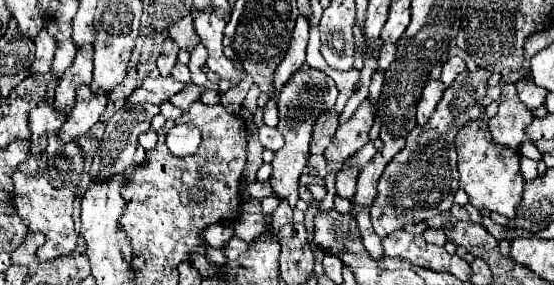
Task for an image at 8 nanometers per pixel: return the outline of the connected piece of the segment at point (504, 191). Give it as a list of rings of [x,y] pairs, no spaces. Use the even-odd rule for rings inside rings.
[[[472,120],[458,130],[456,152],[458,152],[460,188],[468,194],[470,204],[476,206],[478,210],[486,208],[506,218],[516,218],[516,208],[518,202],[522,200],[522,188],[524,188],[524,176],[520,172],[520,154],[516,154],[516,150],[508,150],[506,146],[496,146],[484,120]]]

